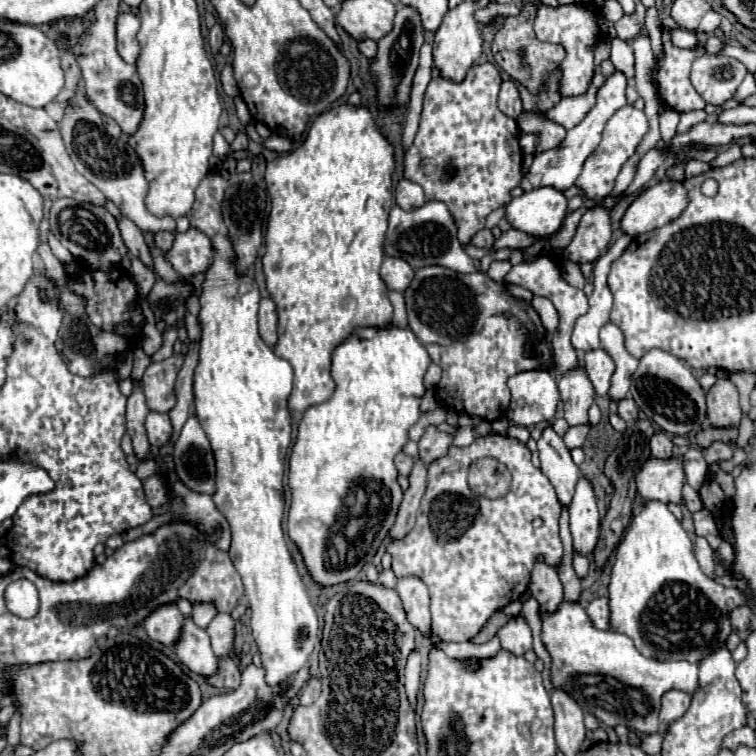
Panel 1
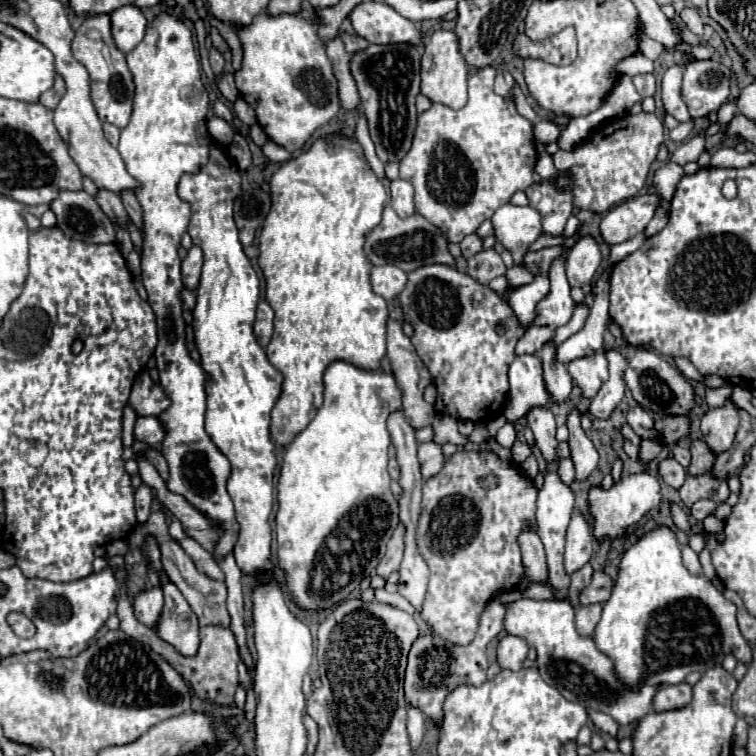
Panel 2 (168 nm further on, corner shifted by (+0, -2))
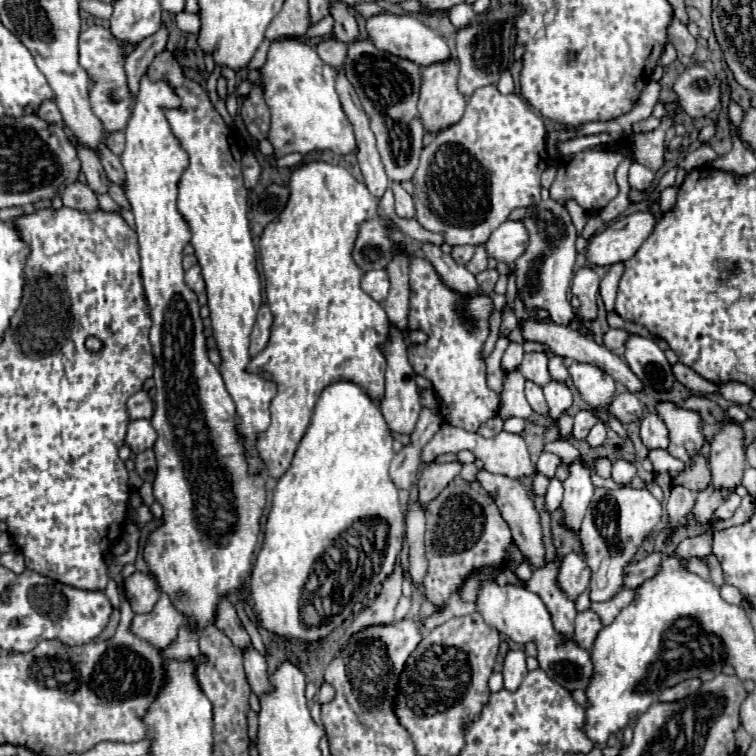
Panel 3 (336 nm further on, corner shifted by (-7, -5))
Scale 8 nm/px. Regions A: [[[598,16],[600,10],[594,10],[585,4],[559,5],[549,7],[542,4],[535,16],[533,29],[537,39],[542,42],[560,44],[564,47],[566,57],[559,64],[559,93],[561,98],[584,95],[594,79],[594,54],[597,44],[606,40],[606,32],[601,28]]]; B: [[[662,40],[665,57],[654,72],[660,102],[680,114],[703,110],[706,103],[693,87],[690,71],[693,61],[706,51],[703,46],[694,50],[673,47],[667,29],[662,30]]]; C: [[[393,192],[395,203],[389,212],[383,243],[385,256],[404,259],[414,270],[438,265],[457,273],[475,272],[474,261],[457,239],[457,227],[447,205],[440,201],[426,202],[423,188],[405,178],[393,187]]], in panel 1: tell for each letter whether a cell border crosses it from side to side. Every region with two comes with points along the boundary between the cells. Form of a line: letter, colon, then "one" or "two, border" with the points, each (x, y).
A: one
B: one
C: two, border (426, 202), (408, 210), (394, 203)

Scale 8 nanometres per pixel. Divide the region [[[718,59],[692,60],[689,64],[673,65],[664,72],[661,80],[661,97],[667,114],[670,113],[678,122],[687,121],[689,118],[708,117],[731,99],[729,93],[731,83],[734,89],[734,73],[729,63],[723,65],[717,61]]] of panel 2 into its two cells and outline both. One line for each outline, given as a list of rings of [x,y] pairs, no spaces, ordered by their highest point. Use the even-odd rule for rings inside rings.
[[[692,60],[686,64],[681,86],[681,95],[688,107],[690,118],[708,117],[731,99],[731,83],[734,89],[734,73],[729,63],[717,61]]]
[[[673,65],[664,72],[661,80],[661,97],[665,112],[672,115],[678,122],[687,121],[690,113],[681,95],[681,86],[685,65]]]

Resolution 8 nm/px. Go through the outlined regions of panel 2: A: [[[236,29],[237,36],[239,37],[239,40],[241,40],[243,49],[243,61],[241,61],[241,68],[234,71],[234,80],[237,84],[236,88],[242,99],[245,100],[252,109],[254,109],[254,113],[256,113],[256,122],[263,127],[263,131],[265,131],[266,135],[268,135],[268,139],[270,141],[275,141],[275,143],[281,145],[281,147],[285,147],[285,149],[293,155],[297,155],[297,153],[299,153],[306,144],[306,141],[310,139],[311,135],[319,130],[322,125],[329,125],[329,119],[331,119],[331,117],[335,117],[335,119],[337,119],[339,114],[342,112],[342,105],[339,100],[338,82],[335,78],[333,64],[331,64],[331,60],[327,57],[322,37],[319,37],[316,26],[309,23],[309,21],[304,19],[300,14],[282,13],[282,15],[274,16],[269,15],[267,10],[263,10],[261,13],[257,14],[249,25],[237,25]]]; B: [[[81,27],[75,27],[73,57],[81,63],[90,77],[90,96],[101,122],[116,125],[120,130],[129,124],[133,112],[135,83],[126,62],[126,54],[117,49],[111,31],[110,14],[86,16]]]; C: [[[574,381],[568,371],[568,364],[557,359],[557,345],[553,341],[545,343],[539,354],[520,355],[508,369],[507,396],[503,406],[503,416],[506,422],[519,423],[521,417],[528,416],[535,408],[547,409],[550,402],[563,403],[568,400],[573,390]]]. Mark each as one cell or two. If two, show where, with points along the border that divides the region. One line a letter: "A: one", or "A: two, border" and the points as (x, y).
A: one
B: one
C: two, border (539, 354), (544, 384), (552, 401)

